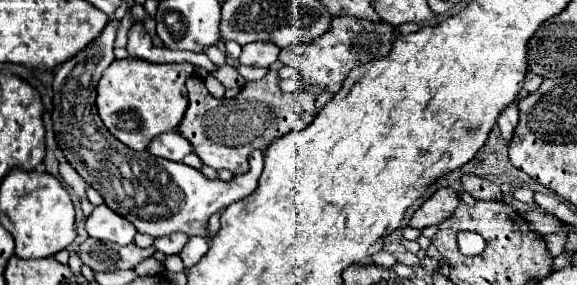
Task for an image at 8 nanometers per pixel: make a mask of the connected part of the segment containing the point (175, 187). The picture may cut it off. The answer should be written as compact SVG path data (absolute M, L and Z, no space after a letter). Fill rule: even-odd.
M111 21L101 33L99 41L83 49L73 61L61 65L53 79L53 129L57 143L61 145L65 159L71 167L105 199L105 205L135 225L139 233L151 237L163 237L175 231L199 237L207 237L207 221L213 213L227 205L245 199L257 189L259 175L263 171L263 153L253 151L249 157L251 171L233 175L231 181L207 179L201 171L167 159L159 159L149 151L133 151L117 141L97 115L95 95L101 73L113 63L113 41L117 21Z

